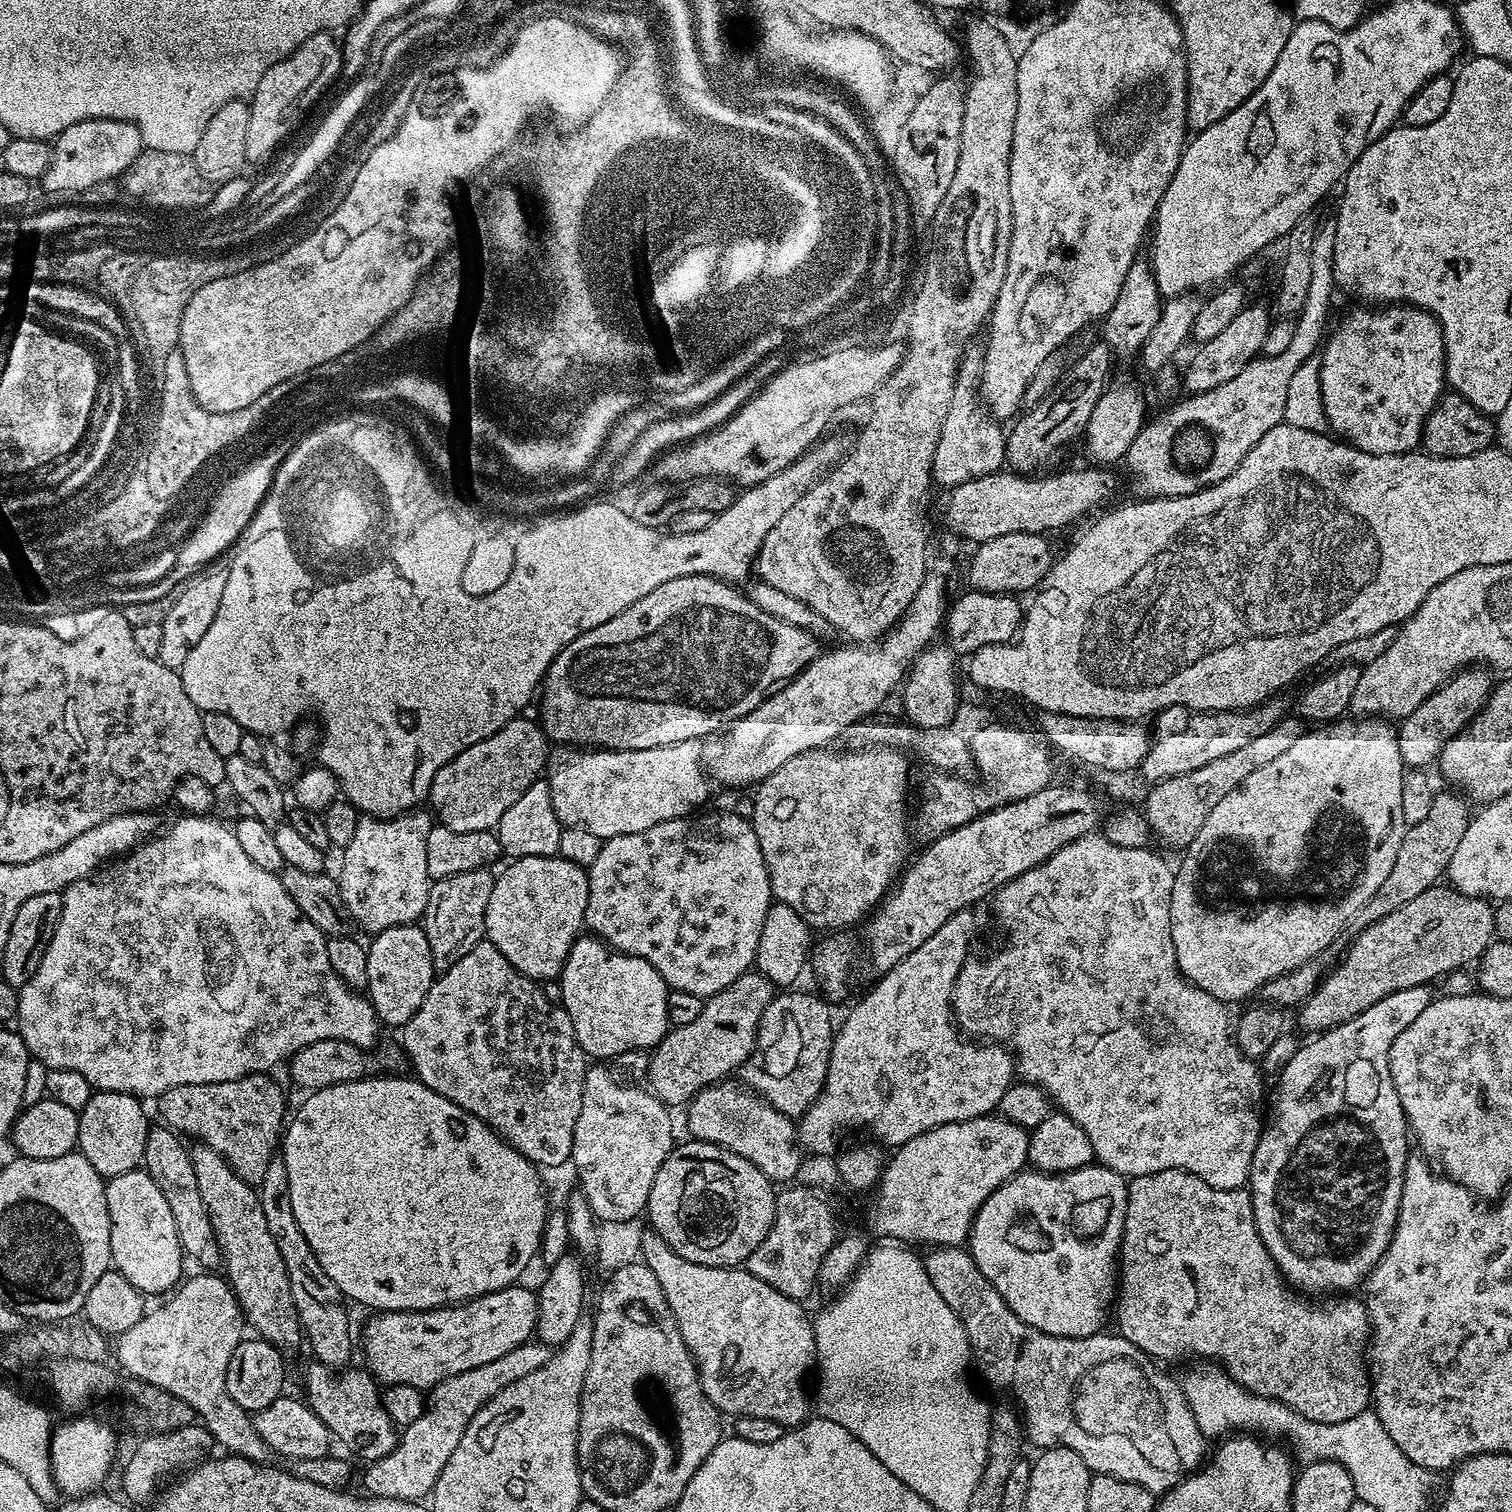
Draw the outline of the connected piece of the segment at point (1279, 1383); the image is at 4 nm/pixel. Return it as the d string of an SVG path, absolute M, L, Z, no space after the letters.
M1177 1168L1170 1170L1162 1170L1154 1174L1146 1174L1145 1176L1134 1176L1127 1181L1128 1185L1128 1205L1126 1206L1126 1218L1124 1219L1124 1237L1120 1239L1120 1255L1118 1257L1118 1295L1114 1301L1114 1320L1116 1316L1116 1324L1119 1335L1126 1337L1130 1342L1134 1342L1134 1346L1138 1346L1138 1350L1142 1350L1147 1356L1155 1358L1157 1361L1163 1360L1180 1360L1183 1356L1196 1355L1196 1358L1203 1358L1208 1362L1215 1362L1221 1365L1225 1372L1228 1372L1235 1378L1239 1384L1246 1390L1250 1390L1259 1396L1265 1396L1271 1400L1282 1402L1286 1406L1290 1406L1290 1410L1294 1410L1298 1414L1302 1414L1302 1418L1310 1418L1310 1422L1346 1422L1346 1418L1354 1418L1354 1414L1362 1414L1369 1411L1372 1404L1372 1381L1368 1374L1368 1365L1366 1363L1366 1353L1368 1350L1368 1342L1370 1339L1370 1321L1368 1319L1368 1310L1364 1307L1359 1299L1348 1300L1352 1298L1344 1298L1341 1304L1336 1304L1333 1308L1328 1308L1325 1312L1315 1312L1308 1304L1296 1300L1297 1293L1293 1291L1287 1280L1280 1275L1276 1269L1276 1264L1270 1258L1270 1254L1266 1250L1266 1246L1262 1242L1262 1238L1258 1234L1258 1226L1254 1226L1254 1210L1252 1209L1252 1194L1247 1187L1235 1188L1234 1190L1218 1190L1212 1188L1202 1178L1198 1178L1189 1172L1183 1172Z

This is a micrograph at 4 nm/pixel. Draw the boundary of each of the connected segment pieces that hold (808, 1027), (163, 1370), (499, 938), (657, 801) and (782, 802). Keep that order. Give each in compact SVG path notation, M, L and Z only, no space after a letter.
M796 990L773 995L770 1006L766 1006L758 1026L756 1049L739 1069L738 1076L779 1112L799 1118L816 1101L826 1082L834 1023L826 1001L808 992L792 991Z
M189 1275L167 1299L160 1302L165 1304L158 1305L153 1312L152 1309L145 1311L144 1317L136 1325L130 1326L126 1334L115 1337L114 1356L116 1352L117 1362L132 1375L133 1381L158 1386L189 1404L210 1430L213 1441L219 1447L220 1444L224 1447L221 1449L225 1453L241 1456L256 1464L268 1464L273 1459L273 1452L266 1446L266 1442L260 1440L260 1435L252 1424L252 1416L242 1410L242 1406L230 1398L230 1390L226 1390L226 1366L230 1366L230 1354L234 1354L246 1332L244 1314L232 1292L232 1285L223 1275L200 1275L204 1276Z
M559 854L512 860L509 865L493 882L486 905L484 936L506 954L506 962L523 976L537 982L555 980L584 928L587 871Z
M687 740L686 742L674 742L674 746L662 746L654 750L614 750L612 748L598 748L593 750L588 746L556 746L548 753L546 765L546 779L550 790L550 802L554 806L554 814L558 814L561 825L566 828L581 828L590 830L590 834L598 834L601 842L610 838L618 838L618 834L638 834L638 830L650 830L650 826L658 826L658 822L670 822L674 818L691 816L696 808L708 796L709 777L706 775L706 764L700 760L699 740Z
M871 746L852 750L856 752L832 751L831 747L806 750L778 766L755 789L750 813L772 879L773 897L801 913L813 930L844 930L840 928L863 921L889 895L909 859L908 808L904 805L908 800L907 755L895 748Z

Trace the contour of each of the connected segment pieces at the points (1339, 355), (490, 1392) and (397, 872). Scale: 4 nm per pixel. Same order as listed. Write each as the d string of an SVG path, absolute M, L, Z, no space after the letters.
M1356 306L1353 312L1348 312L1340 320L1336 329L1327 333L1319 353L1320 362L1320 394L1322 406L1324 407L1324 418L1327 427L1339 439L1346 444L1353 444L1358 450L1366 454L1402 454L1403 452L1414 452L1421 447L1424 439L1424 423L1426 418L1434 410L1440 397L1446 392L1446 377L1444 375L1444 339L1442 328L1431 312L1424 312L1421 308L1411 306Z
M529 1342L510 1350L510 1354L502 1354L502 1358L495 1362L486 1362L486 1366L454 1374L454 1378L446 1378L436 1385L427 1397L422 1418L399 1433L394 1450L386 1454L386 1458L378 1458L367 1465L369 1476L364 1480L363 1491L368 1496L413 1502L431 1497L438 1474L442 1474L442 1466L450 1462L450 1454L454 1454L458 1442L462 1442L462 1434L466 1434L466 1426L470 1426L474 1414L478 1414L478 1410L482 1410L485 1402L494 1398L498 1390L542 1367L549 1355L549 1345Z
M413 810L387 818L361 815L354 838L350 838L342 850L344 861L340 864L338 875L342 902L346 902L346 910L350 910L353 925L359 931L361 928L367 934L375 934L394 926L417 923L424 915L430 885L426 870L426 834L430 834L432 827L434 816L428 810Z

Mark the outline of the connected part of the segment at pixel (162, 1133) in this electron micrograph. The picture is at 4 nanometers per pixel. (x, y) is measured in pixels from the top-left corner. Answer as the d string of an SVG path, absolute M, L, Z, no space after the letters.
M152 1126L148 1129L143 1171L148 1172L150 1178L158 1182L158 1190L166 1194L166 1203L170 1205L170 1214L174 1214L174 1226L178 1226L178 1242L185 1257L189 1261L197 1260L204 1267L201 1269L219 1269L222 1264L222 1253L214 1230L210 1226L210 1214L206 1214L206 1206L202 1206L202 1198L198 1194L198 1178L190 1162L189 1145L171 1128L159 1127Z

